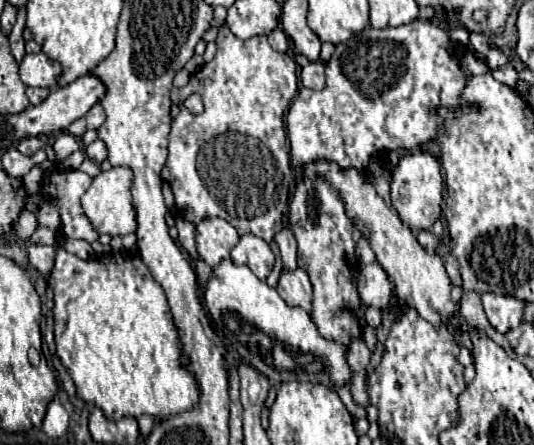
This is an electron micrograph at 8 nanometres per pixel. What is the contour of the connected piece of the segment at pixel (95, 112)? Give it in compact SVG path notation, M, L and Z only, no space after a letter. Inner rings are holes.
M99 103L93 105L89 109L89 113L85 115L85 119L87 119L87 129L99 129L105 123L105 111L103 111L103 107Z

